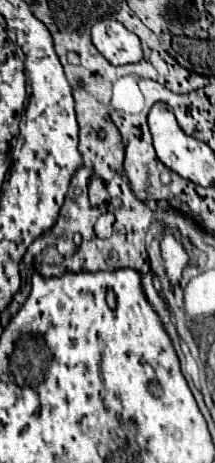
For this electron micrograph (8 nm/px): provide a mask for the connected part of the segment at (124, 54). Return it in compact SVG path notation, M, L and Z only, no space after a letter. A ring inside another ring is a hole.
M100 20L92 26L92 44L114 66L132 64L142 58L140 38L116 20Z

